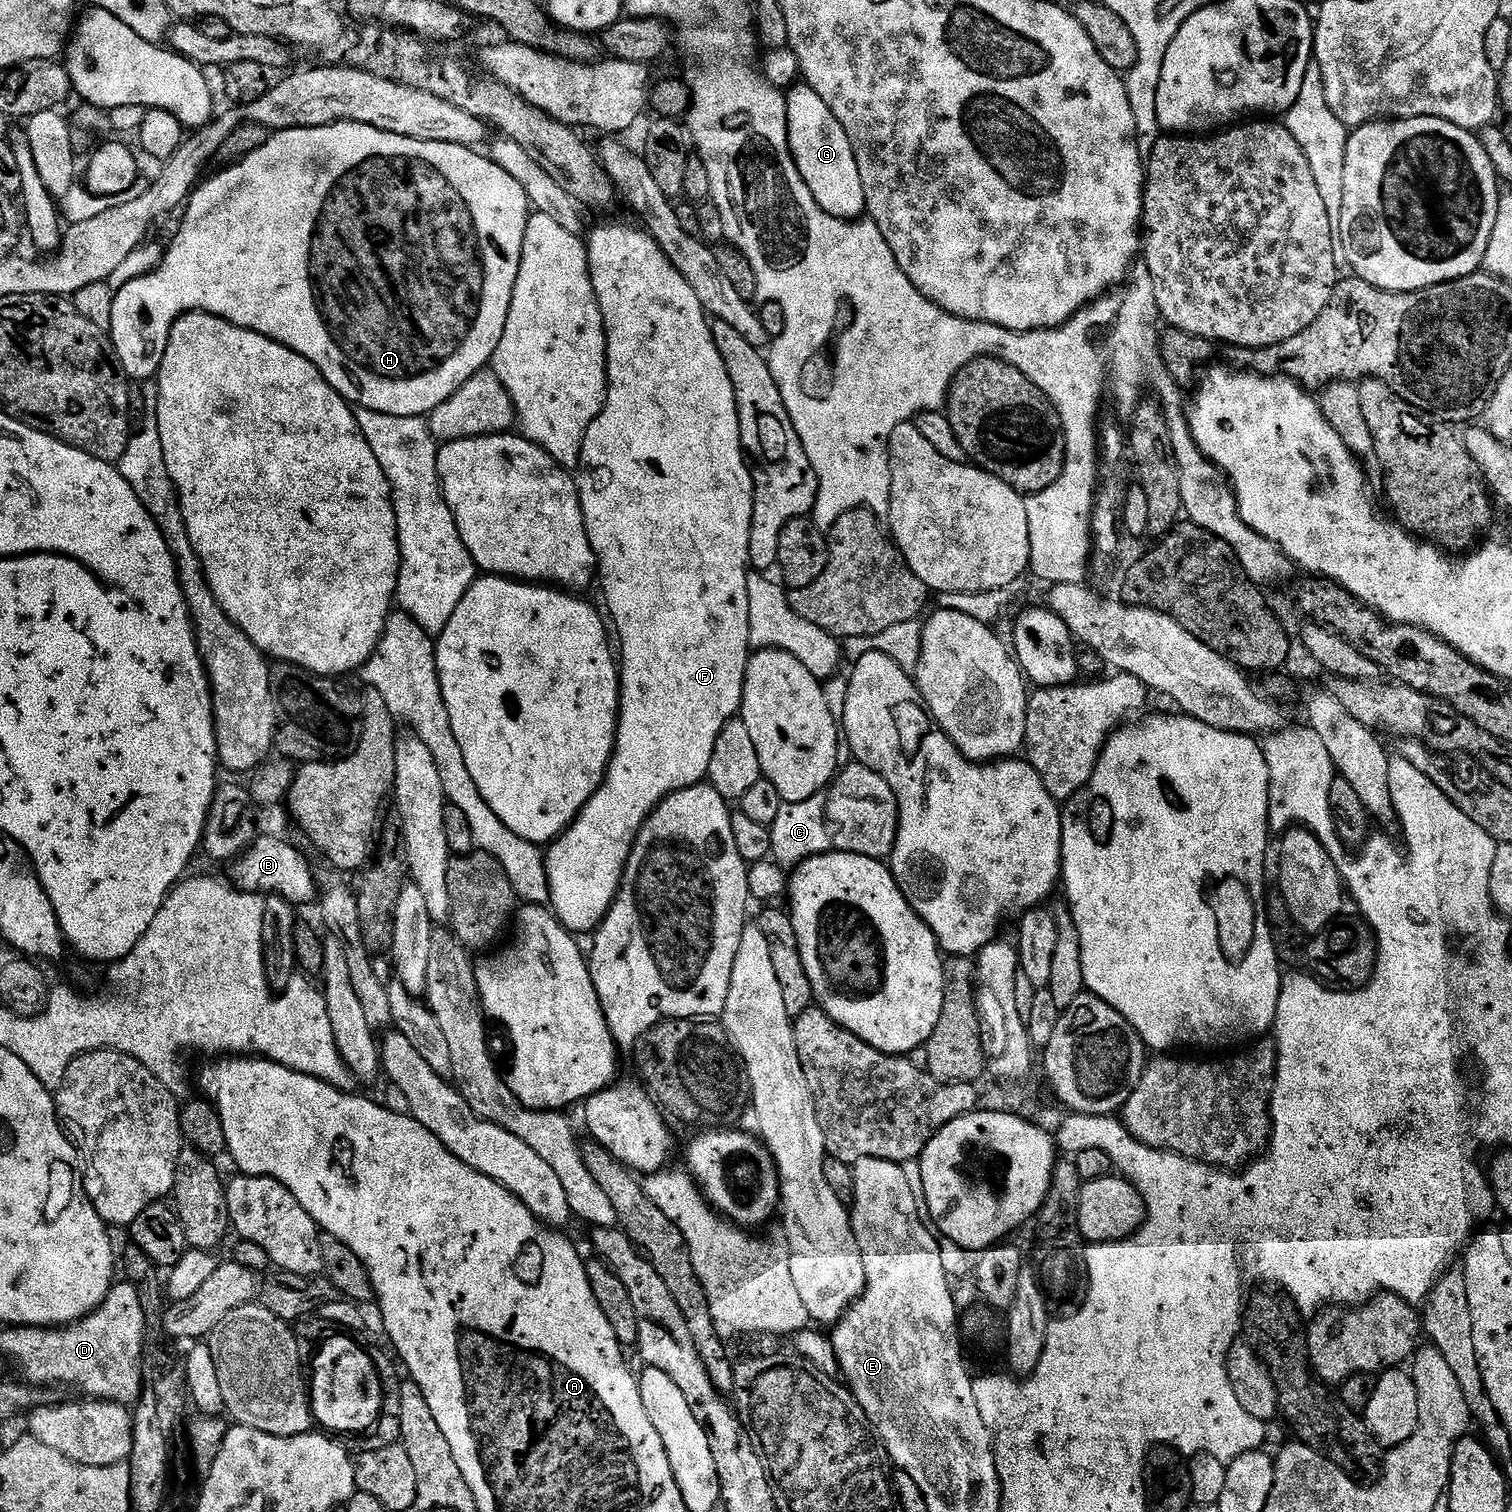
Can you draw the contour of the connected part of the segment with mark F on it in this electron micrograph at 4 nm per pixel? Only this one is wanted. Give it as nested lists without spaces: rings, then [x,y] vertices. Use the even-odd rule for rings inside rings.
[[[608,224],[608,225],[606,225],[606,226],[605,226],[605,228],[596,228],[596,229],[594,229],[594,230],[593,230],[593,232],[592,232],[592,233],[590,233],[590,232],[591,232],[591,231],[589,231],[589,232],[588,232],[588,233],[587,233],[587,236],[586,236],[586,249],[587,249],[587,251],[588,251],[588,269],[589,269],[589,270],[590,270],[590,278],[591,278],[591,279],[592,279],[592,285],[593,285],[593,286],[594,286],[594,294],[595,294],[595,295],[596,295],[596,301],[597,301],[597,302],[598,302],[598,306],[599,306],[599,307],[600,307],[600,309],[601,309],[601,310],[602,310],[602,322],[603,322],[603,323],[604,323],[604,333],[605,333],[605,334],[606,334],[606,362],[607,362],[607,363],[608,363],[608,393],[607,393],[607,394],[606,394],[606,402],[605,402],[605,403],[604,403],[604,408],[603,408],[603,410],[602,410],[602,411],[600,411],[600,413],[599,413],[599,414],[598,414],[598,418],[594,418],[594,422],[593,422],[593,423],[592,423],[592,425],[590,425],[590,427],[589,427],[589,428],[588,428],[588,429],[587,429],[587,430],[586,430],[586,438],[585,438],[585,439],[584,439],[584,441],[583,441],[583,442],[582,442],[582,450],[581,450],[581,451],[580,451],[580,467],[579,467],[579,469],[578,469],[578,487],[579,487],[579,490],[580,490],[580,505],[581,505],[581,506],[582,506],[582,518],[583,518],[583,519],[584,519],[584,521],[585,521],[585,522],[586,522],[586,534],[587,534],[587,535],[588,535],[588,537],[589,537],[589,538],[590,538],[590,546],[591,546],[591,547],[592,547],[592,549],[594,549],[594,551],[595,551],[595,552],[596,552],[596,563],[597,563],[597,565],[598,565],[598,588],[599,588],[599,584],[600,584],[600,588],[601,588],[601,590],[602,590],[602,591],[604,591],[604,600],[605,600],[605,602],[606,602],[606,603],[608,603],[608,612],[609,612],[609,613],[608,613],[608,612],[607,612],[607,615],[608,615],[608,616],[609,616],[609,617],[610,617],[610,620],[611,620],[611,616],[610,616],[610,615],[612,615],[612,620],[613,620],[613,622],[614,622],[614,623],[616,623],[616,632],[617,632],[617,634],[618,634],[618,635],[620,635],[620,648],[619,648],[619,644],[618,644],[618,667],[619,667],[619,670],[620,670],[620,720],[619,720],[619,721],[618,721],[618,722],[617,722],[617,723],[616,723],[616,748],[615,748],[615,749],[614,749],[614,751],[613,751],[613,752],[612,752],[612,760],[611,760],[611,761],[610,761],[610,763],[608,763],[608,773],[607,773],[607,774],[605,774],[605,776],[604,776],[604,781],[602,781],[602,783],[600,783],[600,788],[599,788],[599,789],[598,789],[598,791],[597,791],[597,792],[596,792],[596,793],[595,793],[595,794],[593,794],[593,796],[592,796],[592,797],[590,797],[590,799],[588,799],[588,801],[587,801],[587,802],[586,802],[586,806],[585,806],[585,807],[584,807],[584,808],[583,808],[583,810],[581,810],[581,811],[580,811],[580,812],[579,812],[579,813],[578,813],[578,814],[577,814],[577,816],[576,816],[576,818],[575,818],[575,820],[573,820],[573,822],[572,822],[572,825],[571,825],[571,826],[569,826],[569,828],[567,828],[567,829],[566,829],[566,831],[565,831],[565,832],[564,832],[564,833],[563,833],[563,834],[561,834],[561,835],[560,835],[560,836],[558,836],[558,837],[556,837],[556,839],[555,839],[555,840],[553,840],[553,841],[552,841],[552,843],[551,843],[551,844],[549,844],[549,845],[547,845],[547,848],[546,848],[546,855],[545,855],[545,858],[544,858],[544,865],[545,865],[545,866],[546,866],[546,874],[547,874],[547,875],[548,875],[548,881],[549,881],[549,882],[550,882],[550,908],[551,908],[551,911],[553,911],[553,912],[555,912],[555,914],[556,914],[556,917],[557,917],[557,918],[559,918],[559,919],[560,919],[560,922],[561,922],[561,924],[563,924],[563,925],[564,925],[564,927],[565,927],[565,928],[567,928],[567,929],[568,929],[568,931],[569,931],[569,932],[571,932],[571,933],[573,933],[573,934],[581,934],[581,933],[580,933],[580,932],[588,932],[588,931],[589,931],[589,932],[588,932],[588,933],[591,933],[591,932],[592,932],[592,931],[593,931],[593,930],[595,930],[595,929],[597,929],[597,928],[599,928],[599,927],[600,927],[600,923],[601,923],[601,922],[602,922],[602,921],[603,921],[603,920],[604,920],[604,915],[606,915],[606,913],[607,913],[607,912],[608,912],[608,911],[609,911],[609,910],[610,910],[610,906],[611,906],[611,905],[612,905],[612,903],[613,903],[613,902],[614,902],[614,898],[615,898],[615,897],[616,897],[616,896],[617,896],[617,894],[619,894],[619,893],[620,893],[620,883],[621,883],[621,882],[622,882],[622,874],[623,874],[623,873],[624,873],[624,867],[625,867],[625,866],[626,866],[626,862],[627,862],[627,861],[628,861],[628,859],[629,859],[629,858],[630,858],[630,850],[631,850],[631,849],[632,849],[632,843],[633,843],[633,842],[635,842],[635,840],[636,840],[636,835],[637,835],[637,834],[638,834],[638,833],[640,833],[640,827],[642,827],[642,826],[643,826],[643,825],[644,825],[644,823],[645,823],[645,821],[647,821],[647,820],[648,820],[648,816],[649,816],[649,814],[651,814],[651,812],[653,812],[653,811],[654,811],[654,810],[655,810],[655,809],[656,809],[656,808],[657,808],[657,806],[658,806],[658,805],[659,805],[659,804],[661,804],[661,803],[662,803],[662,802],[663,802],[663,801],[664,801],[664,800],[665,800],[665,798],[667,798],[667,796],[669,796],[669,795],[670,795],[670,794],[674,794],[674,793],[675,793],[675,792],[677,792],[677,791],[678,791],[678,790],[682,790],[682,789],[683,789],[683,788],[689,788],[689,787],[690,787],[690,786],[694,786],[694,785],[695,785],[695,784],[698,784],[698,783],[701,783],[701,781],[703,781],[703,780],[704,780],[704,779],[705,779],[705,777],[707,777],[707,775],[708,775],[708,771],[709,771],[709,770],[710,770],[710,757],[711,757],[711,756],[712,756],[712,755],[714,755],[714,742],[715,742],[715,741],[716,741],[716,739],[717,739],[717,738],[718,738],[718,734],[722,734],[722,730],[723,730],[723,729],[724,729],[724,727],[725,727],[725,726],[726,726],[726,722],[730,722],[730,721],[731,721],[731,720],[733,720],[733,718],[734,718],[734,717],[735,717],[735,716],[736,716],[736,715],[737,715],[737,713],[739,713],[739,710],[740,710],[740,703],[741,703],[741,702],[742,702],[742,694],[743,694],[743,693],[744,693],[744,679],[745,679],[745,678],[746,678],[746,670],[747,670],[747,669],[748,669],[748,658],[749,658],[749,655],[750,655],[750,649],[751,649],[751,648],[752,648],[752,643],[751,643],[751,642],[750,642],[750,594],[746,594],[746,586],[747,586],[747,585],[748,585],[748,573],[749,573],[749,571],[750,571],[750,565],[749,565],[749,562],[748,562],[748,547],[749,547],[749,546],[750,546],[750,530],[751,530],[751,529],[752,529],[752,511],[753,511],[753,510],[754,510],[754,498],[753,498],[753,497],[752,497],[752,493],[753,493],[753,491],[752,491],[752,469],[751,469],[751,467],[750,467],[750,464],[749,464],[749,461],[748,461],[748,460],[747,460],[747,459],[746,459],[746,453],[745,453],[745,451],[744,451],[744,444],[743,444],[743,443],[742,443],[742,442],[741,442],[741,440],[740,440],[740,423],[739,423],[739,422],[738,422],[738,410],[737,410],[737,409],[736,409],[736,391],[735,391],[735,390],[734,390],[734,386],[733,386],[733,385],[732,385],[732,383],[731,383],[731,382],[730,382],[730,374],[726,374],[726,362],[722,362],[722,354],[718,354],[718,346],[714,346],[714,338],[713,338],[713,337],[712,337],[712,325],[711,325],[711,323],[710,323],[710,317],[709,317],[709,315],[708,315],[708,313],[707,313],[707,312],[705,312],[705,310],[704,310],[704,307],[703,307],[703,306],[702,306],[702,302],[698,302],[698,298],[697,298],[697,297],[696,297],[696,296],[695,296],[695,294],[694,294],[694,290],[690,290],[690,286],[689,286],[689,284],[688,284],[688,283],[687,283],[687,282],[686,282],[686,278],[682,278],[682,274],[678,274],[678,270],[674,270],[674,266],[673,266],[673,265],[672,265],[672,263],[671,263],[671,262],[670,262],[670,258],[666,258],[666,254],[665,254],[665,253],[664,253],[664,252],[663,252],[663,251],[662,251],[662,250],[661,250],[661,249],[660,249],[660,247],[659,247],[659,246],[658,246],[658,242],[657,242],[657,241],[656,241],[656,240],[655,240],[655,238],[653,238],[653,236],[651,236],[651,235],[650,235],[650,234],[649,234],[649,233],[648,233],[648,232],[647,232],[647,230],[645,230],[645,229],[644,229],[644,228],[643,228],[643,227],[640,227],[640,226],[637,226],[637,228],[631,228],[631,226],[630,226],[630,225],[628,225],[628,224]]]

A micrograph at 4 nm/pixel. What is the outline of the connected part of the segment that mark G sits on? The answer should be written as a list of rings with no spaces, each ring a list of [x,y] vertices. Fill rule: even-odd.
[[[796,82],[787,89],[786,118],[788,119],[788,145],[802,182],[810,186],[814,202],[834,218],[858,220],[866,212],[866,194],[862,190],[862,174],[858,174],[858,162],[842,130],[842,122],[830,114],[830,106],[814,94],[809,84]]]

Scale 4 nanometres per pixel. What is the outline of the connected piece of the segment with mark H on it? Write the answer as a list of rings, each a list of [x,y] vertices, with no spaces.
[[[349,120],[338,122],[337,124],[318,126],[317,128],[287,128],[285,132],[272,132],[268,137],[268,141],[258,150],[254,150],[254,154],[250,154],[244,160],[239,160],[234,165],[221,167],[219,169],[221,172],[217,176],[210,177],[209,180],[201,179],[196,187],[192,189],[186,201],[186,207],[182,212],[184,221],[181,222],[180,229],[177,230],[176,237],[172,240],[172,245],[166,248],[163,253],[159,266],[145,276],[134,278],[126,286],[115,289],[116,297],[112,307],[110,335],[114,350],[124,368],[125,376],[132,382],[148,380],[151,376],[153,379],[159,373],[160,363],[163,362],[166,354],[170,330],[177,318],[185,316],[187,312],[208,312],[211,316],[217,316],[234,326],[262,334],[266,338],[270,338],[274,342],[278,342],[282,346],[302,354],[302,358],[306,358],[310,362],[314,362],[314,366],[318,366],[322,378],[326,378],[326,382],[330,382],[330,386],[337,394],[343,396],[349,404],[356,408],[374,410],[378,414],[427,417],[438,406],[442,406],[442,402],[450,399],[466,381],[474,378],[474,374],[485,371],[491,365],[494,350],[498,350],[498,342],[502,342],[502,334],[506,330],[506,318],[510,314],[510,302],[514,298],[514,286],[518,282],[518,270],[522,262],[522,242],[524,241],[530,215],[530,205],[526,198],[526,190],[522,190],[522,186],[518,186],[518,182],[514,178],[510,178],[510,174],[506,174],[506,170],[502,170],[502,166],[495,164],[487,155],[479,156],[476,152],[479,151],[462,144],[422,142],[414,138],[402,138],[402,134],[390,134],[386,130],[378,130],[374,126],[366,126]]]

